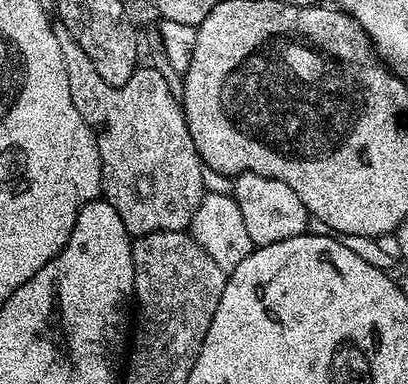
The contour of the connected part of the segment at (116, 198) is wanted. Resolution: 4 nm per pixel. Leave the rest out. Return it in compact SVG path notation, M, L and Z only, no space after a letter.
M54 23L53 33L59 40L59 50L63 50L71 102L85 124L97 134L102 197L118 211L130 237L136 238L155 232L186 231L206 193L202 176L204 165L198 158L198 151L195 150L190 131L187 130L184 109L176 91L174 88L172 90L167 80L168 75L163 70L162 73L155 68L141 66L122 87L111 86L99 76L79 42L71 38L71 34L62 24Z

